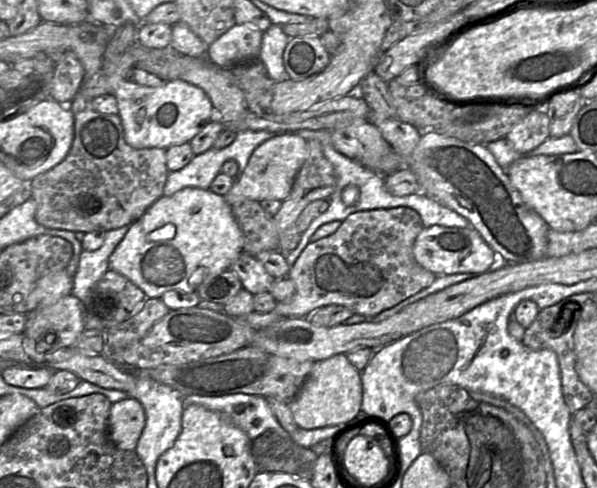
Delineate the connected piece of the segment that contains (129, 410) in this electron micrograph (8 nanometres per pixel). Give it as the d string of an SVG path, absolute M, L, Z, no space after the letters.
M131 397L111 404L108 434L121 450L134 451L145 426L145 411L141 403Z

